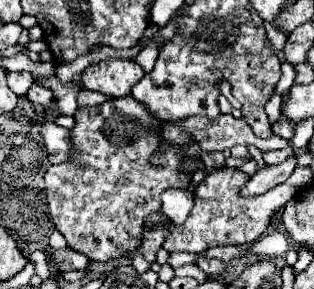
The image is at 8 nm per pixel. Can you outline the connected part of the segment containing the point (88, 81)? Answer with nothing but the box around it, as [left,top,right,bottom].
[83,59,143,97]

